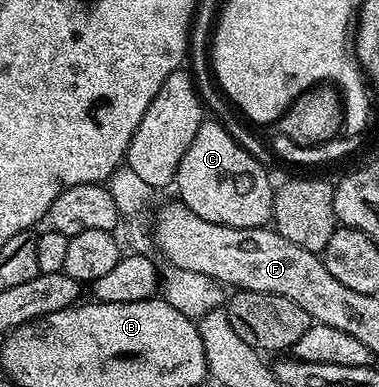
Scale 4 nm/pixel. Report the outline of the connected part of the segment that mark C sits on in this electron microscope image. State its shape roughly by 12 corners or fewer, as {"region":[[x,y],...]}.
{"region":[[222,122],[197,129],[173,187],[205,221],[266,227],[273,182]]}

